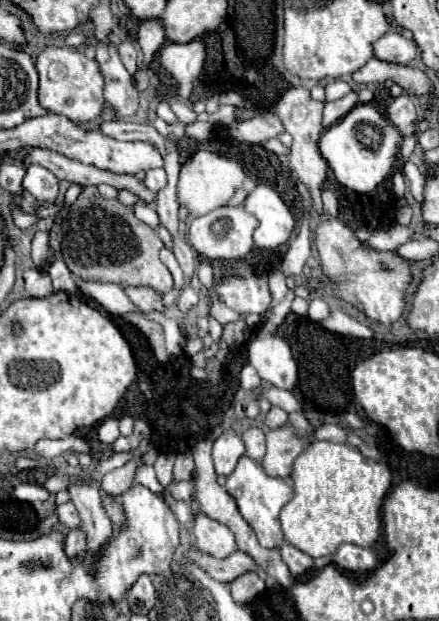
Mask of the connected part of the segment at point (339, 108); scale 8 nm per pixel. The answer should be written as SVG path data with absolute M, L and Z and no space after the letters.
M350 91L348 95L344 95L344 97L338 99L338 101L326 103L326 105L324 105L324 119L322 119L322 125L324 125L324 127L330 127L330 125L336 123L338 119L342 119L346 113L350 113L350 109L352 109L356 103L358 103L356 91Z

